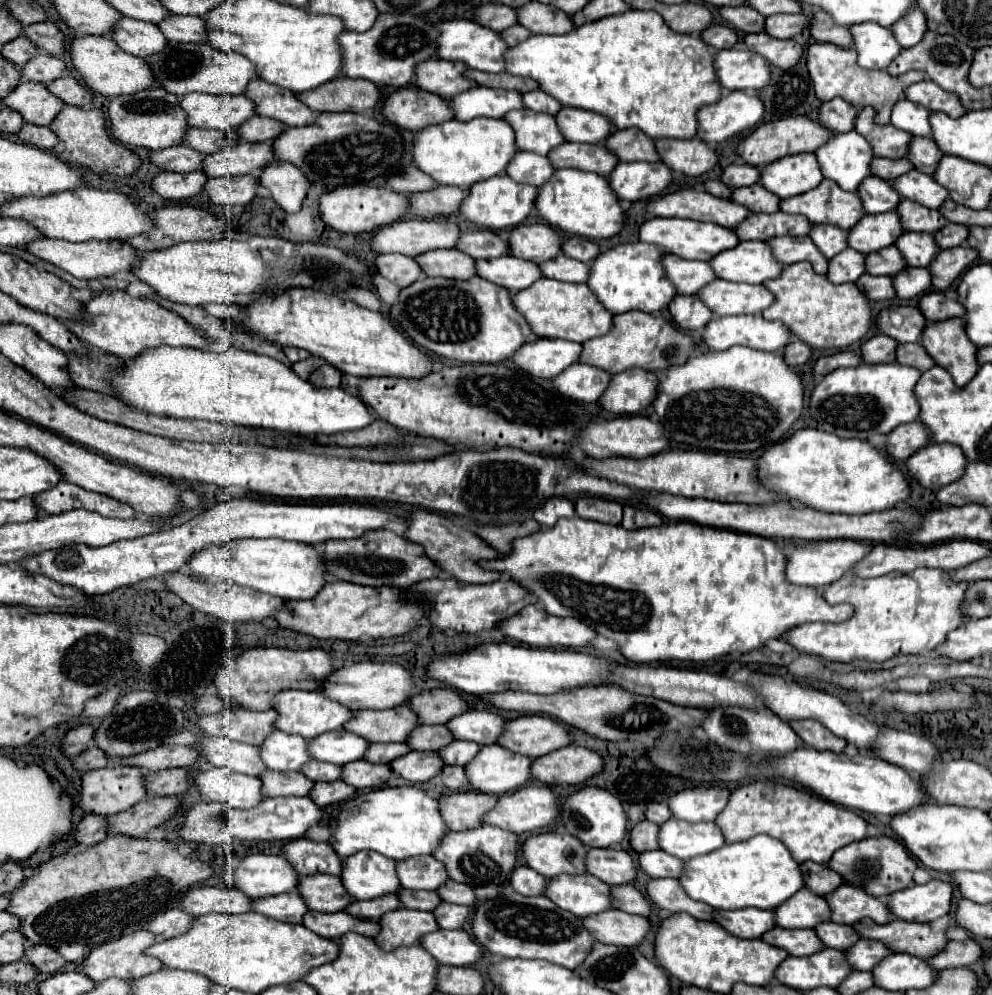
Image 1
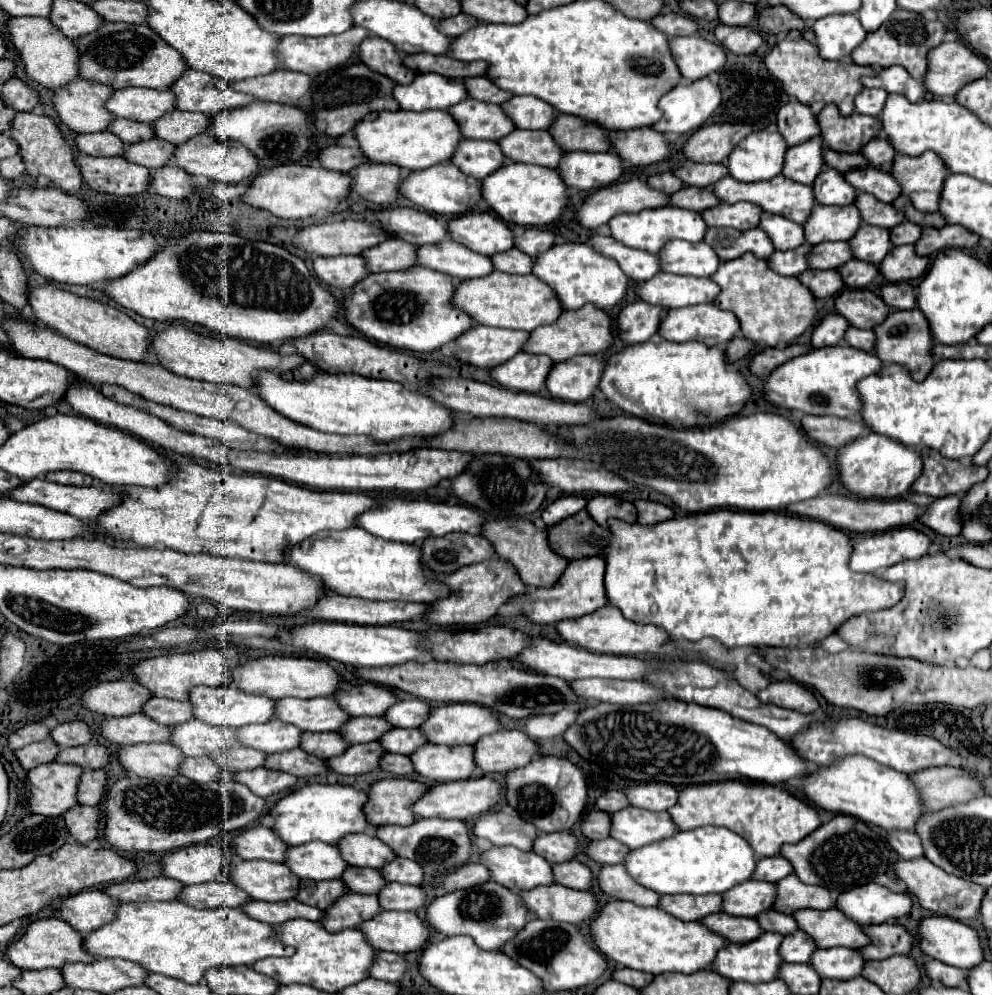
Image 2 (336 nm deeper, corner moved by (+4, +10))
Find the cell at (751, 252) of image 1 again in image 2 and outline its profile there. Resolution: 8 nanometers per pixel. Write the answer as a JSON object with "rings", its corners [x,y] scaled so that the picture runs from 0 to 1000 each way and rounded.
{"rings":[[[676,241],[662,255],[666,273],[689,277],[717,277],[725,269],[725,257],[711,243],[691,245],[691,241]]]}

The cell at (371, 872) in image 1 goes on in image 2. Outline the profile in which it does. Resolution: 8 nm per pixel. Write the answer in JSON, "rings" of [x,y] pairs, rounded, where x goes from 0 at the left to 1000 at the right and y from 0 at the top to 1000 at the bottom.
{"rings":[[[316,844],[316,848],[303,848],[303,850],[291,850],[287,856],[287,868],[291,874],[305,882],[305,884],[338,884],[346,878],[350,872],[348,864],[344,864],[340,852],[336,848],[324,848],[322,844]]]}

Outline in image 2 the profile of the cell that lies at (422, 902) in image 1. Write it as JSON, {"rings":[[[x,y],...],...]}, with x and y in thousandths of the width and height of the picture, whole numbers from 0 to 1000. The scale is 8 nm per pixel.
{"rings":[[[352,870],[348,872],[344,884],[354,896],[360,896],[360,898],[380,898],[388,890],[386,880],[382,878],[382,874],[376,874],[376,872]]]}

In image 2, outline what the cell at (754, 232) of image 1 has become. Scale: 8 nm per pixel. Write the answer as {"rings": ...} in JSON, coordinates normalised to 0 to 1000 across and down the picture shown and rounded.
{"rings":[[[753,203],[743,205],[725,205],[721,209],[709,211],[707,217],[713,227],[737,227],[741,231],[755,231],[763,227],[763,221],[767,219],[767,209]]]}

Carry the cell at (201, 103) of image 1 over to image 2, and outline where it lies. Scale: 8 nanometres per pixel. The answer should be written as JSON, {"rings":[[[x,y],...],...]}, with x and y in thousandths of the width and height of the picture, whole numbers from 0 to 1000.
{"rings":[[[124,88],[116,90],[106,109],[118,117],[136,123],[148,123],[162,119],[166,113],[176,109],[176,96],[170,90],[150,90],[150,88]]]}

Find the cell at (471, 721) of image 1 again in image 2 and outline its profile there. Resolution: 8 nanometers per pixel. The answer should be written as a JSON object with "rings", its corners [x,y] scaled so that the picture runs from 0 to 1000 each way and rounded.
{"rings":[[[414,702],[414,704],[404,704],[404,706],[398,706],[388,718],[386,722],[398,730],[398,732],[420,732],[426,728],[428,720],[432,718],[432,708],[426,706],[426,704],[420,704],[420,702]]]}

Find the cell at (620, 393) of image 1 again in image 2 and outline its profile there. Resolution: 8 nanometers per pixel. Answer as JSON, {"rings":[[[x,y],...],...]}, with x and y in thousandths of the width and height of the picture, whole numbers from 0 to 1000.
{"rings":[[[578,358],[557,366],[549,390],[561,402],[590,404],[602,392],[606,374],[608,362],[600,358]]]}

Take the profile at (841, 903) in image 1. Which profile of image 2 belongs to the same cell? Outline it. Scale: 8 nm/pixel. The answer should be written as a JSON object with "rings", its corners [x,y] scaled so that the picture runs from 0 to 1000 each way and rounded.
{"rings":[[[801,878],[781,886],[781,892],[783,892],[783,901],[779,907],[779,915],[783,917],[797,919],[807,913],[820,913],[820,915],[840,913],[842,903],[834,896],[834,892],[809,888],[807,884],[803,884]]]}

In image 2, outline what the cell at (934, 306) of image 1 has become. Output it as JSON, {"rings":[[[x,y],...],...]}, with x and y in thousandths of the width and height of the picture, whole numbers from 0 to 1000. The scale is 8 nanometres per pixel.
{"rings":[[[914,283],[890,285],[886,291],[886,297],[888,297],[888,302],[892,302],[892,306],[896,306],[902,312],[918,312],[924,308],[920,287]]]}

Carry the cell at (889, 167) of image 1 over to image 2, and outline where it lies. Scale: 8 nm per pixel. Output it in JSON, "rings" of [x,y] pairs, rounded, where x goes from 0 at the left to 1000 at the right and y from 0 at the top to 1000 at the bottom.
{"rings":[[[830,149],[830,161],[844,173],[856,173],[860,169],[872,169],[872,159],[868,155],[854,155],[854,153],[840,153],[838,149]]]}

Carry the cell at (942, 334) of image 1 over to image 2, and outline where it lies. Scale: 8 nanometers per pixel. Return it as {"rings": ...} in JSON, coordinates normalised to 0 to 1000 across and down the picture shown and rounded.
{"rings":[[[920,310],[920,312],[902,312],[900,316],[896,316],[888,326],[884,326],[880,330],[882,336],[882,358],[894,366],[908,366],[916,372],[918,380],[928,384],[941,370],[941,360],[939,360],[939,348],[941,348],[941,340],[936,334],[936,324],[932,322],[932,318]]]}

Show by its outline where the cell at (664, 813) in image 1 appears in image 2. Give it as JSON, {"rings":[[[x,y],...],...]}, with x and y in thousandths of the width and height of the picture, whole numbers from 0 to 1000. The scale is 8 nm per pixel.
{"rings":[[[614,794],[614,796],[606,798],[606,800],[600,804],[600,810],[602,810],[604,814],[608,814],[608,816],[618,818],[618,816],[622,816],[622,814],[626,814],[626,812],[632,812],[634,806],[630,804],[630,798],[628,798],[626,794]]]}

